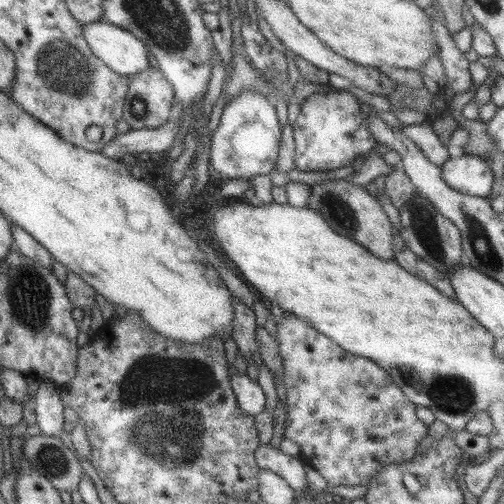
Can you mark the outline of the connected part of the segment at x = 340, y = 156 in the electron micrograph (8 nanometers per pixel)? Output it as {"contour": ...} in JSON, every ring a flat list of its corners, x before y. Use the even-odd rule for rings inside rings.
{"contour":[[336,90,331,94,316,92,305,97,292,124,295,167,303,172,327,171,346,166,355,158,375,147,373,135,363,123,359,102,349,91]]}

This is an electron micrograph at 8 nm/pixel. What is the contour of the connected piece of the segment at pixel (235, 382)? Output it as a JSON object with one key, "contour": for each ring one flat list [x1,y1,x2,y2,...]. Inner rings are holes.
{"contour":[[233,374,230,377,230,387,235,393,235,403,241,413,254,417,264,410,265,395,257,382,246,374]]}

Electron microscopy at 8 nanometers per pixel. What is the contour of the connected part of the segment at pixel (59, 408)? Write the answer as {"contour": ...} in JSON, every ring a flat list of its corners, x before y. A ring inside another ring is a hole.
{"contour":[[39,382,33,396,36,425,45,436,59,437,63,430,63,403,60,389,53,382]]}

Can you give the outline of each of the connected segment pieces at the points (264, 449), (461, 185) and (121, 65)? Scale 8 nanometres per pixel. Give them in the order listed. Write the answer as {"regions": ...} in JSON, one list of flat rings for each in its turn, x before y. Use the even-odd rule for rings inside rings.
{"regions":[[[269,443,260,444,253,454,259,468,270,470,283,478,296,493,309,487,301,458,284,454,279,449,271,447]],[[463,154,441,164,441,177,451,189,478,197,487,197,493,186,493,173,477,155]],[[93,21,83,25,82,36,91,52,117,74,129,78,152,64,145,44,119,26]]]}

